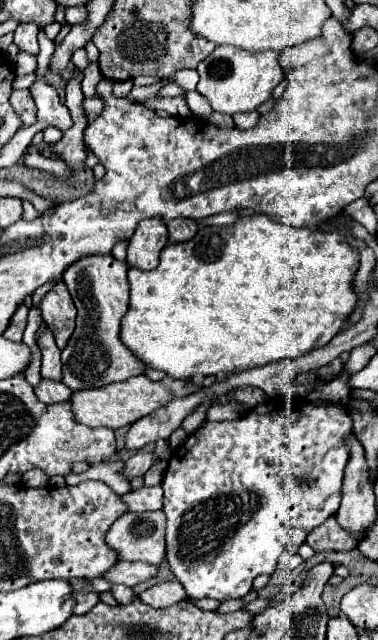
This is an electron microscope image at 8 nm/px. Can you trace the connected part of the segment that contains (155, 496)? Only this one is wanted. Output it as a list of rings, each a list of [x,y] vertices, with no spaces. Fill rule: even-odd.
[[[160,485],[140,487],[140,489],[124,495],[122,501],[128,505],[130,511],[136,511],[136,513],[156,511],[156,509],[162,509],[162,489],[160,489]]]

